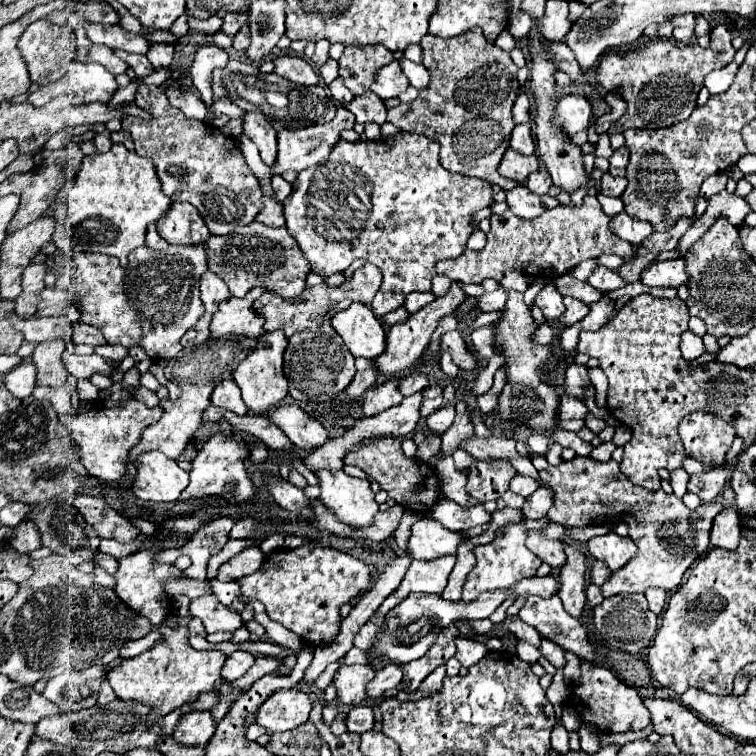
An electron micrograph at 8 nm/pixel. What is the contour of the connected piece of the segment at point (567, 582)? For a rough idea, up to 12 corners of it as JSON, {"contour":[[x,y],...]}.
{"contour":[[566,544],[560,572],[564,610],[582,618],[586,598],[584,554]]}

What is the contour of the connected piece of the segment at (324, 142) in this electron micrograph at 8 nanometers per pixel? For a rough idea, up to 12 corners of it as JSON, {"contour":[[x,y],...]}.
{"contour":[[338,106],[326,124],[278,132],[272,174],[326,162],[354,114]]}

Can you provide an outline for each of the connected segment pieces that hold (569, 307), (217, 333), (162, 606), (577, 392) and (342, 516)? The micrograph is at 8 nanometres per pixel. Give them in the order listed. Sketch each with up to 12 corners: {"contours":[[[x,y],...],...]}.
{"contours":[[[564,298],[566,312],[558,324],[572,326],[590,312],[576,298]],[[264,290],[222,302],[210,338],[228,334],[258,338],[262,318],[250,306]],[[162,548],[118,560],[112,590],[158,626],[168,616],[164,582],[186,580],[154,560]],[[570,364],[564,390],[584,400],[588,368]],[[318,470],[322,502],[340,522],[372,524],[378,504],[366,478]]]}

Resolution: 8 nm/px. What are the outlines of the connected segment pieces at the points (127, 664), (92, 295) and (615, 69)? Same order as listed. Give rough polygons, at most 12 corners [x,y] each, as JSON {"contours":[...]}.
{"contours":[[[186,626],[106,676],[150,718],[214,690],[226,656],[194,650]],[[206,246],[130,266],[72,254],[56,286],[108,344],[174,358],[204,314]],[[656,40],[606,52],[596,82],[626,114],[610,128],[668,128],[696,108],[704,76],[734,58],[708,48]]]}

